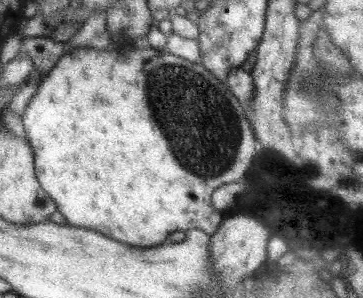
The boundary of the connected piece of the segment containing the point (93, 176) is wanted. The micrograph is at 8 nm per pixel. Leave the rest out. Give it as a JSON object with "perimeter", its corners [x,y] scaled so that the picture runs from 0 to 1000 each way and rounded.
{"perimeter":[[[397,144],[350,171],[220,158],[182,178],[113,268],[96,319],[69,362],[61,409],[72,440],[72,466],[94,507],[94,564],[102,601],[124,648],[152,678],[160,715],[179,732],[185,752],[251,768],[355,826],[421,832],[463,812],[460,799],[477,779],[512,782],[518,772],[554,768],[579,795],[598,779],[617,732],[609,708],[592,708],[584,691],[581,651],[617,614],[636,614],[675,594],[708,517],[708,500],[702,500],[708,463],[678,393],[667,339],[614,268],[579,242],[565,218],[532,211],[460,164],[427,164]]]}

